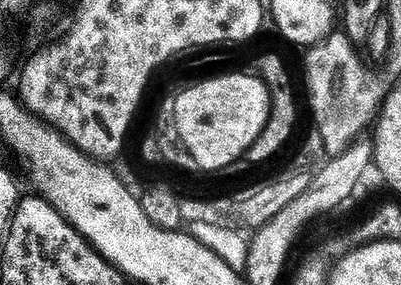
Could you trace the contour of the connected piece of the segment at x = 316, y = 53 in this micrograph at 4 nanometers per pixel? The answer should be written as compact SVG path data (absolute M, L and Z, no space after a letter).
M335 30L305 53L306 72L310 75L310 108L314 111L313 127L324 138L326 156L344 154L354 141L367 131L379 115L384 100L382 84L374 80L358 57L359 49L350 43L345 31Z

